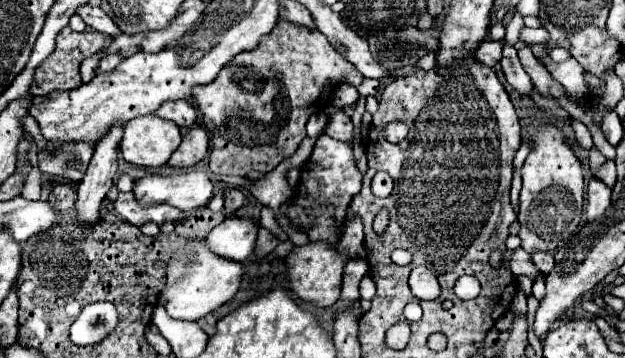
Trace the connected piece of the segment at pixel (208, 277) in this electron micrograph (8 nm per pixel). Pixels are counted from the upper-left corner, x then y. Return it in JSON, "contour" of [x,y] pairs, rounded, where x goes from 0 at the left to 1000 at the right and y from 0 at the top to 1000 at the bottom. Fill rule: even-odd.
{"contour":[[[307,676],[288,693],[288,704],[282,704],[282,715],[275,715],[269,737],[269,782],[262,804],[266,872],[278,894],[317,894],[333,872],[346,866],[349,855],[355,855],[358,844],[365,844],[378,821],[384,777],[387,777],[384,732],[339,715],[339,704],[326,693],[326,676]]]}

